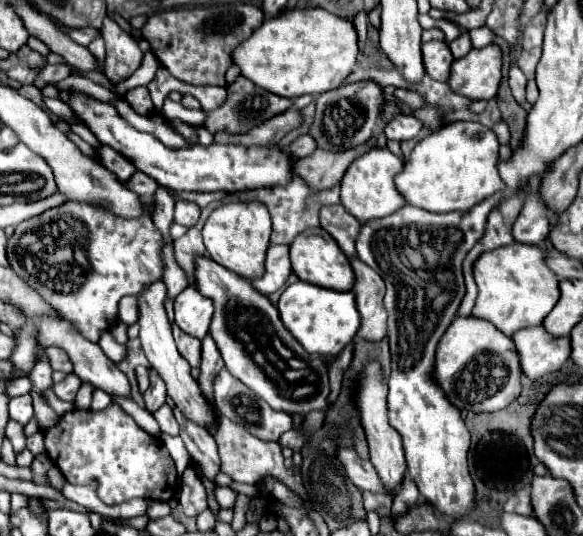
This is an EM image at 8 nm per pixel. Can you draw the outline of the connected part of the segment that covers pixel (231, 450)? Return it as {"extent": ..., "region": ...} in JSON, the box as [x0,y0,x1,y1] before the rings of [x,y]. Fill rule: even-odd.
{"extent":[212,414,308,500],"region":[[[218,414],[218,422],[220,426],[216,430],[212,430],[212,436],[218,442],[218,450],[220,450],[220,458],[222,458],[222,472],[226,472],[228,476],[232,476],[232,480],[236,482],[246,482],[246,484],[256,484],[260,478],[264,476],[274,476],[276,480],[284,482],[290,490],[294,490],[296,494],[300,494],[304,500],[308,500],[306,490],[302,486],[302,478],[300,472],[294,472],[292,468],[284,466],[284,458],[282,458],[282,448],[278,442],[264,442],[258,440],[256,436],[250,436],[244,428],[238,428],[238,424],[230,422],[226,416]]]}

